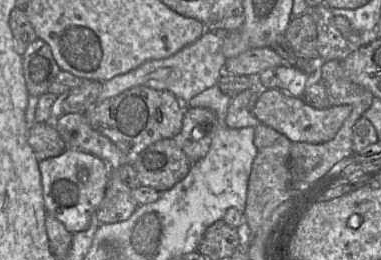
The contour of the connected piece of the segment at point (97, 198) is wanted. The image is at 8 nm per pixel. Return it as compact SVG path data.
M67 148L57 157L40 161L39 170L46 212L60 221L71 234L86 230L92 214L104 199L109 165L97 156Z

